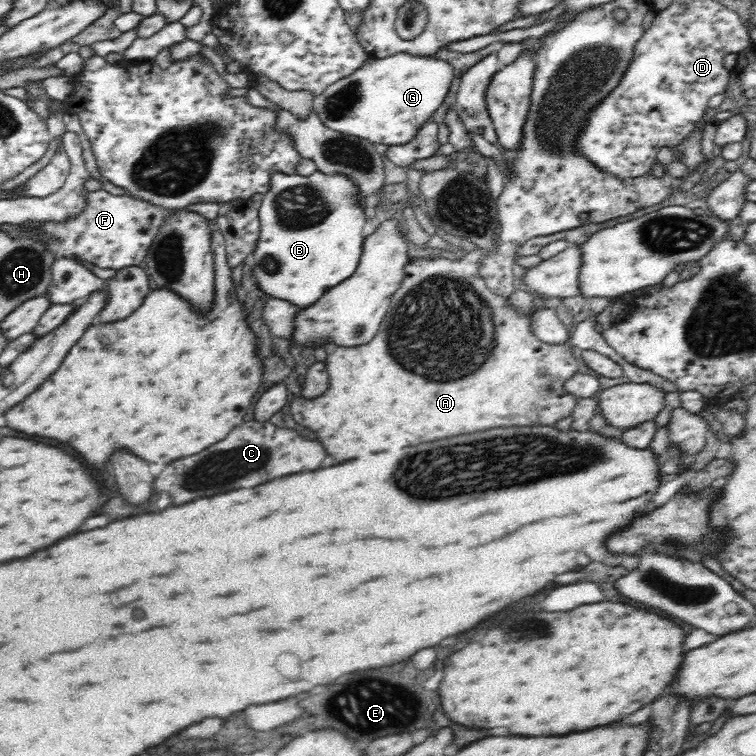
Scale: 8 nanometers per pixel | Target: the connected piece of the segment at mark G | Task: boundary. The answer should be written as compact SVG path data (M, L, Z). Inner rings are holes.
M394 54L384 58L369 58L364 66L357 68L350 76L337 80L327 86L322 94L313 98L313 110L318 118L328 127L342 134L351 134L376 144L388 146L406 144L416 136L418 129L430 121L432 113L440 108L444 97L450 90L454 71L446 61L429 56L413 54Z

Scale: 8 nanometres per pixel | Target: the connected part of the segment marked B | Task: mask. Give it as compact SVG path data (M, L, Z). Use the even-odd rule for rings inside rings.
M316 170L310 176L282 172L271 174L268 192L264 193L258 216L260 236L256 246L247 258L246 264L252 268L252 274L262 292L300 306L300 309L314 304L329 288L340 284L355 273L362 254L364 236L362 229L366 224L364 204L359 204L359 188L343 174L324 174ZM258 260L268 262L266 268L254 268Z

